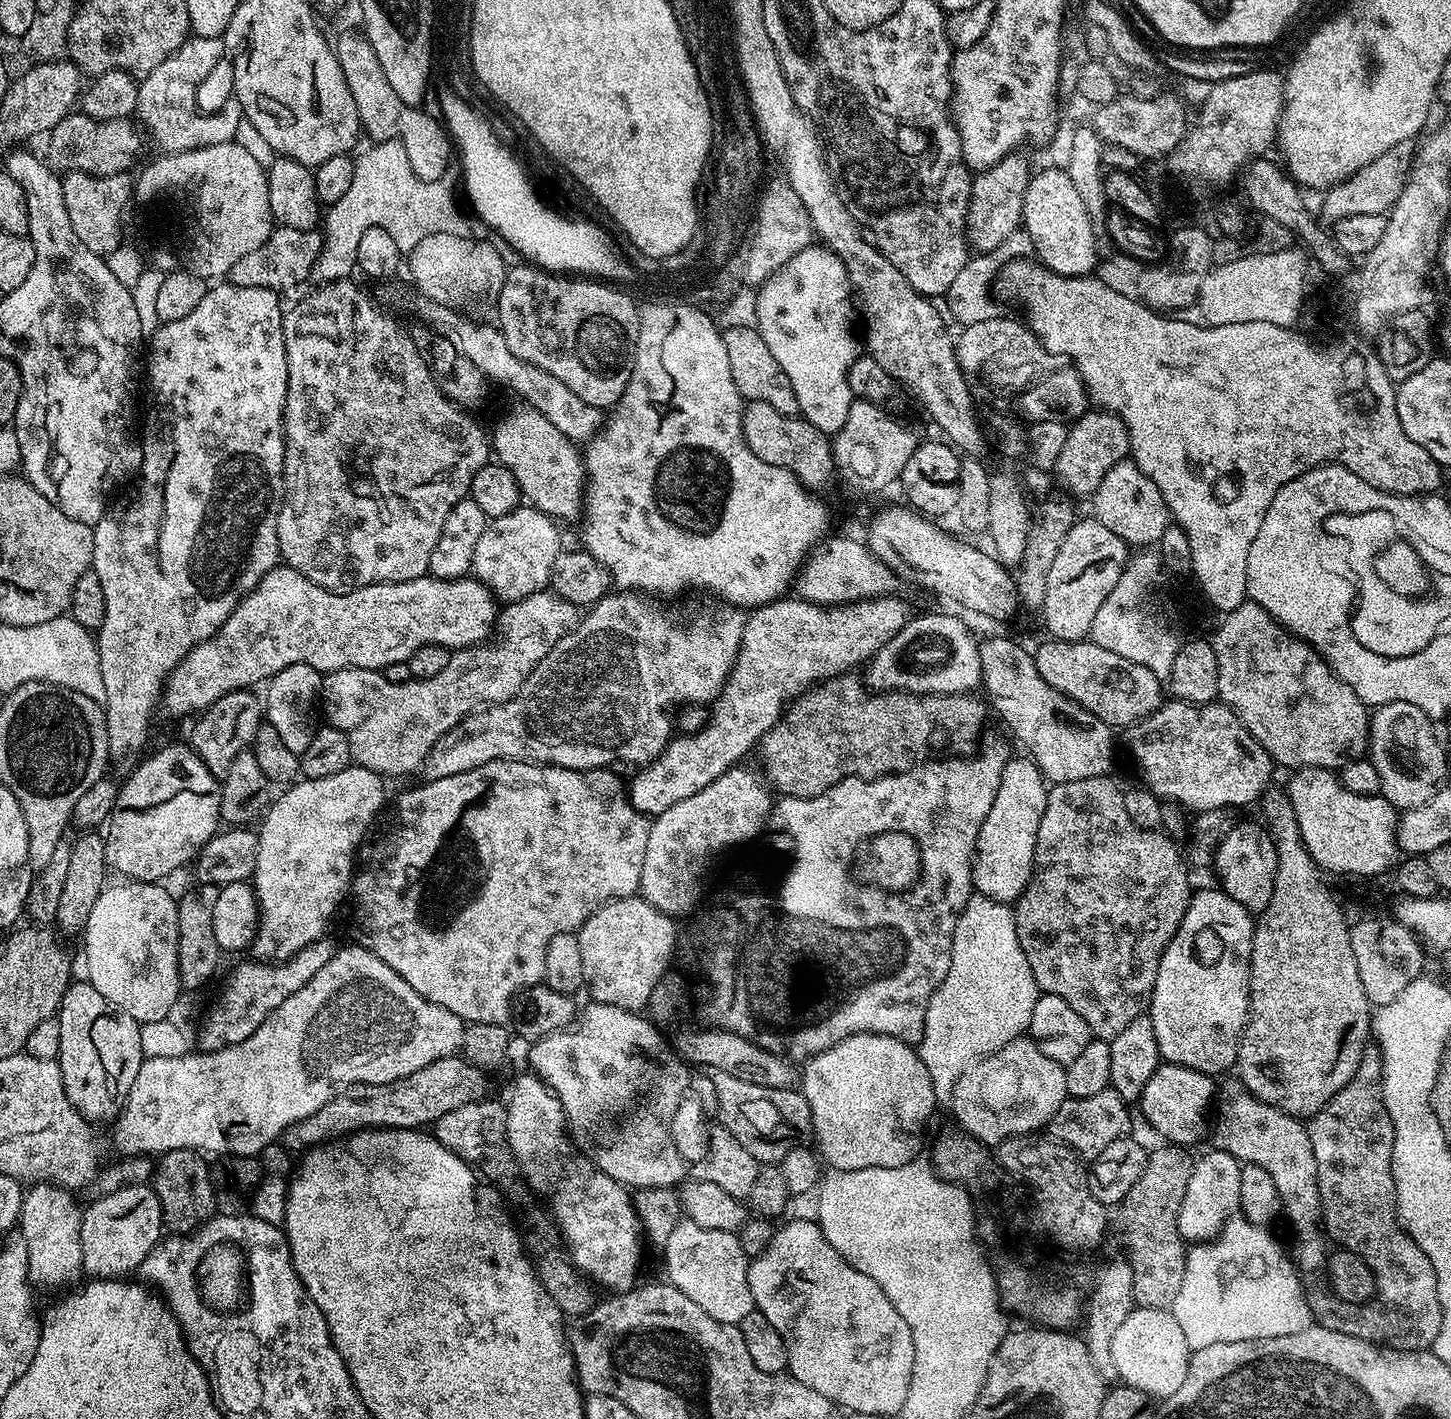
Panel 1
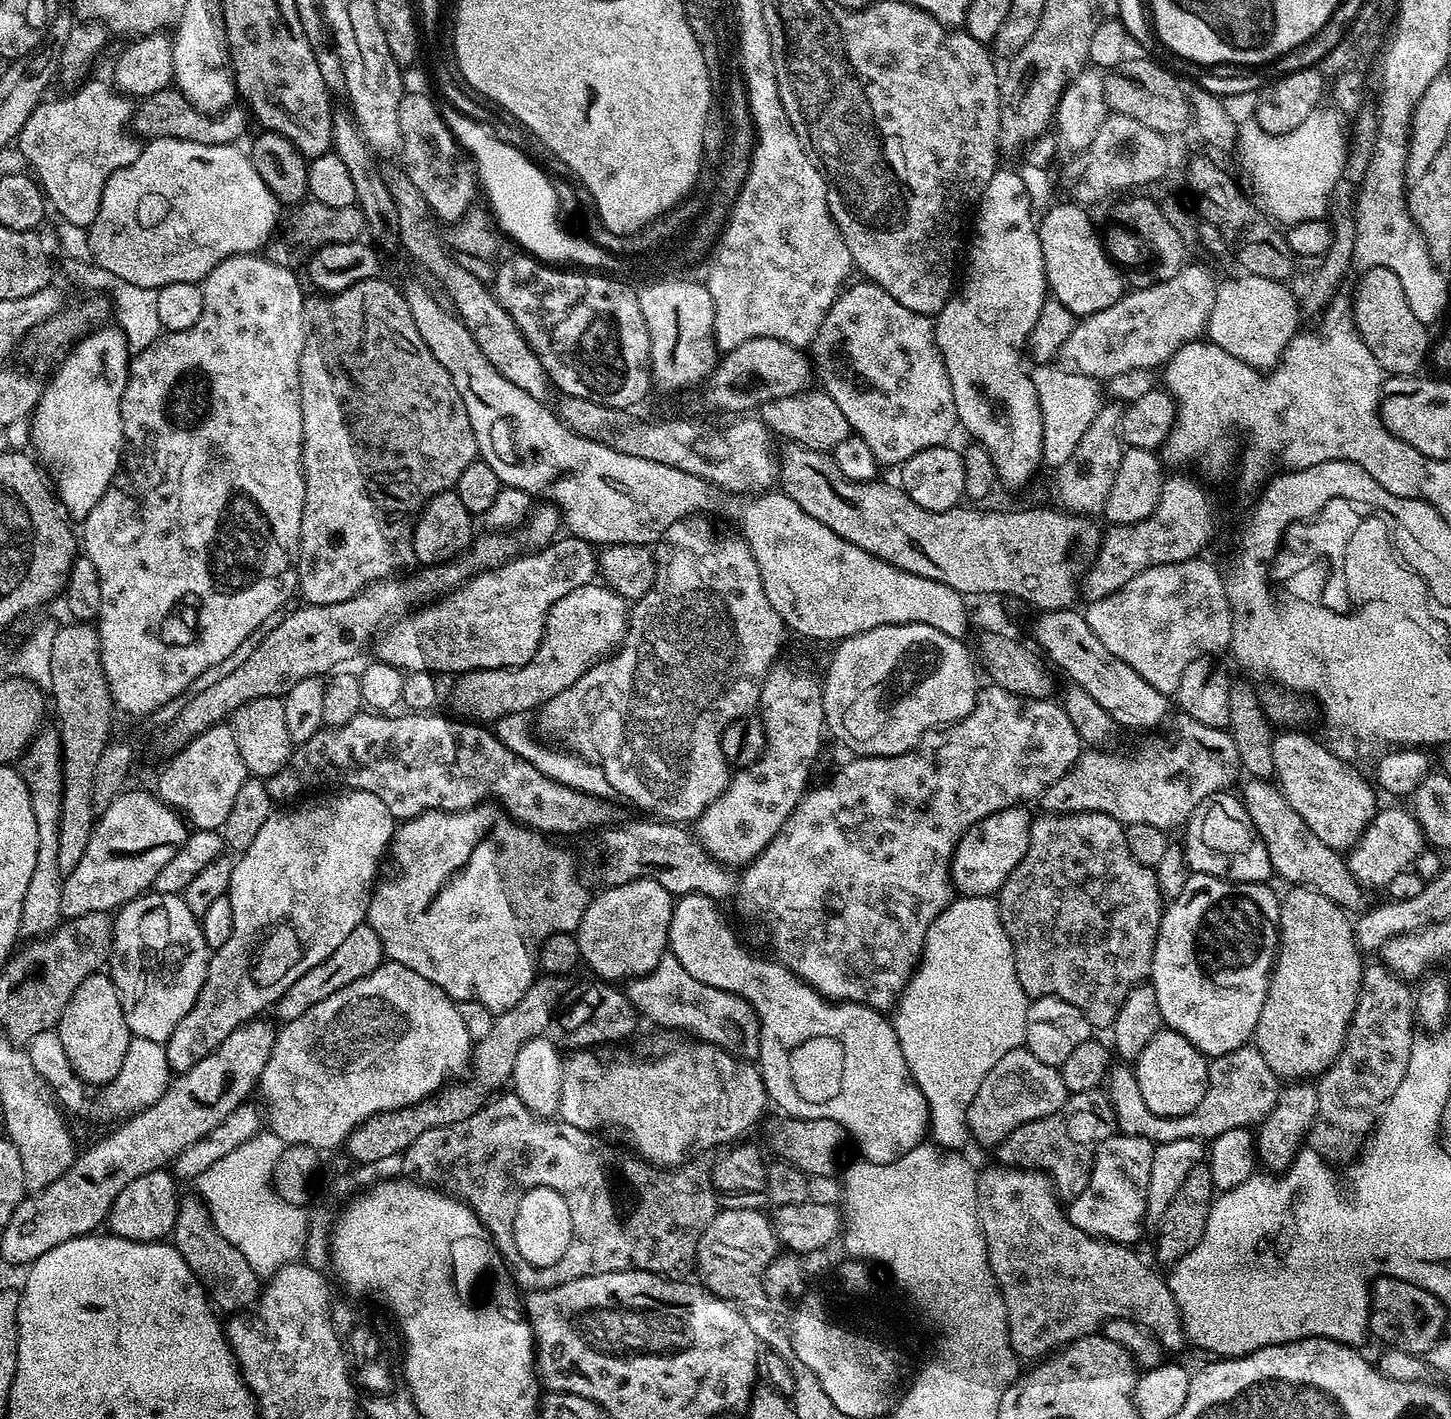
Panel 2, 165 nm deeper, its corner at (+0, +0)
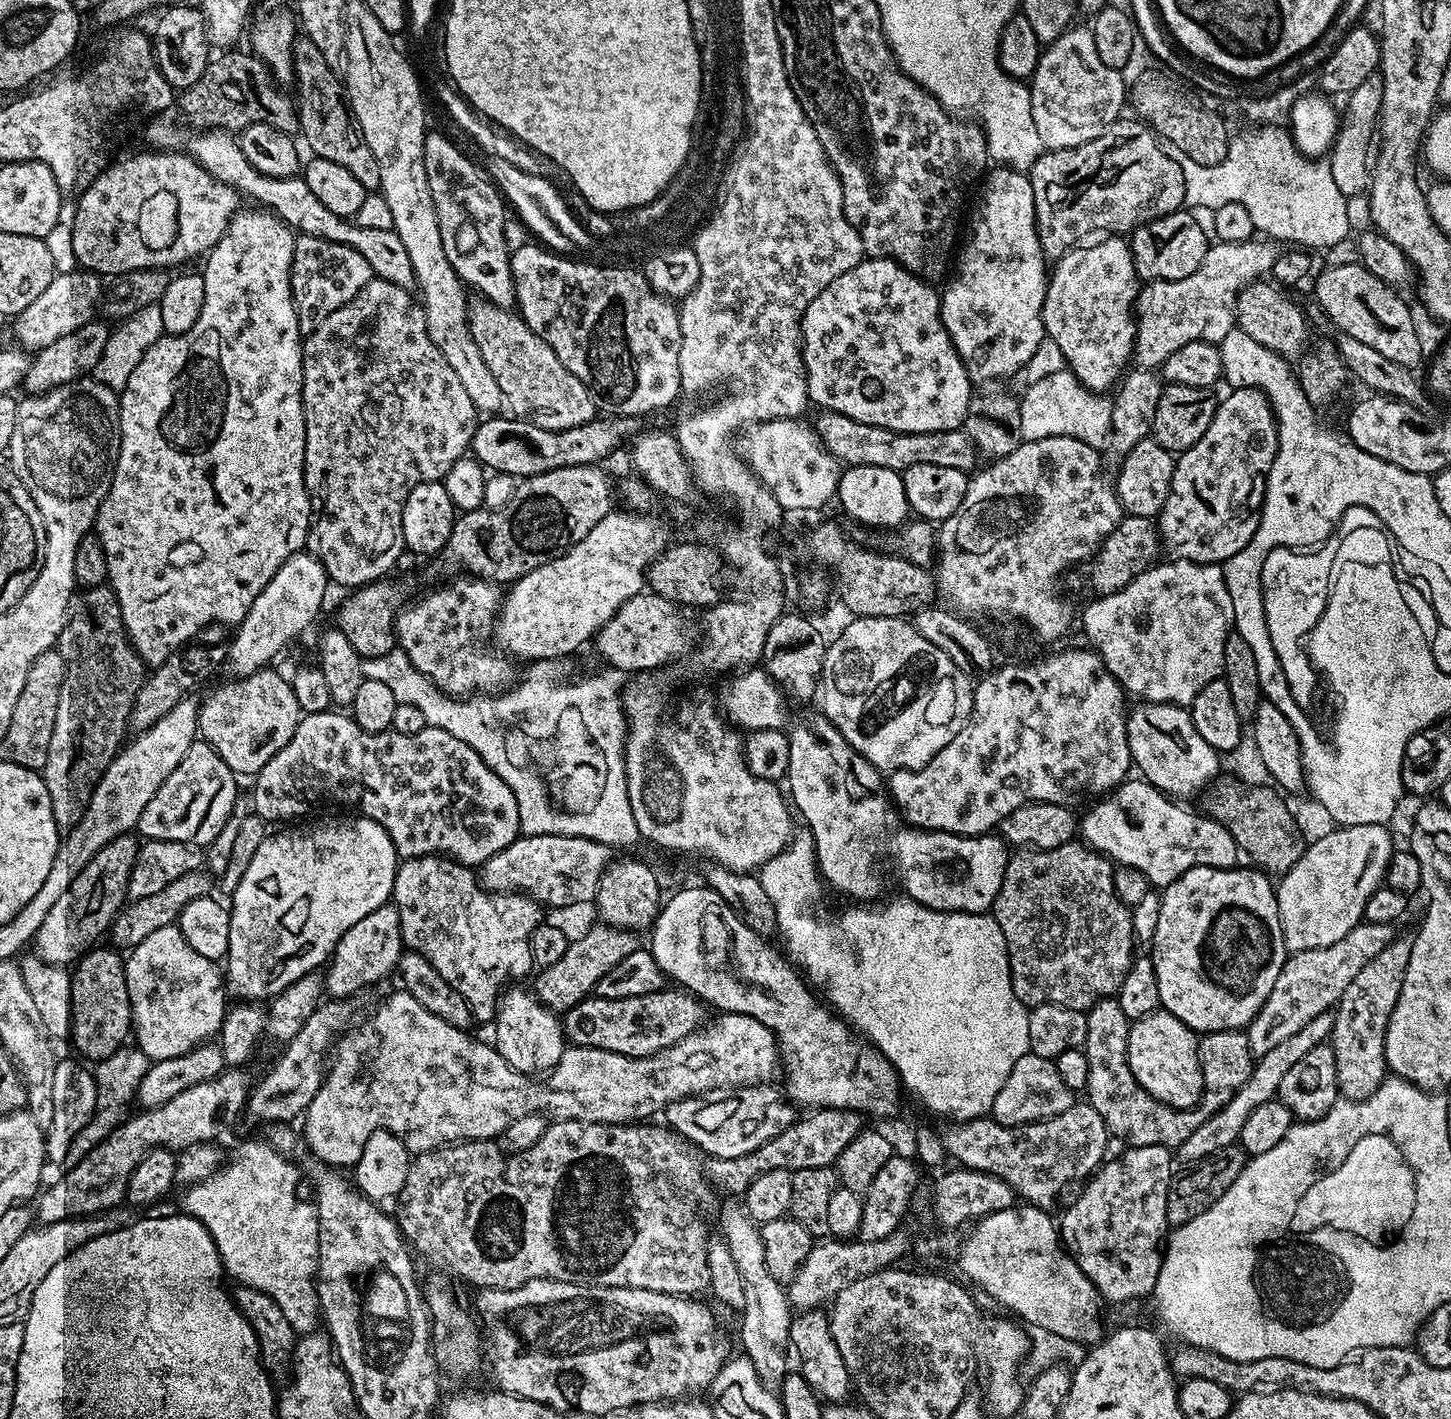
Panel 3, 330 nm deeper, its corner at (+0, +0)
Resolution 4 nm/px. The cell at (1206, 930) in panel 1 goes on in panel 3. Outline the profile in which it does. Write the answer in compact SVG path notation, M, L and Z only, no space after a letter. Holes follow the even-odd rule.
M1255 867L1244 868L1191 868L1186 870L1167 888L1163 889L1158 910L1158 930L1154 930L1154 938L1150 945L1150 955L1154 962L1154 974L1158 974L1158 994L1160 995L1160 1008L1167 1015L1183 1024L1185 1029L1196 1034L1217 1032L1218 1030L1247 1029L1250 1023L1262 1010L1262 1002L1270 998L1270 990L1274 990L1274 982L1278 982L1278 974L1282 974L1282 966L1286 959L1286 949L1282 938L1282 922L1278 918L1278 902L1273 881L1263 871Z

